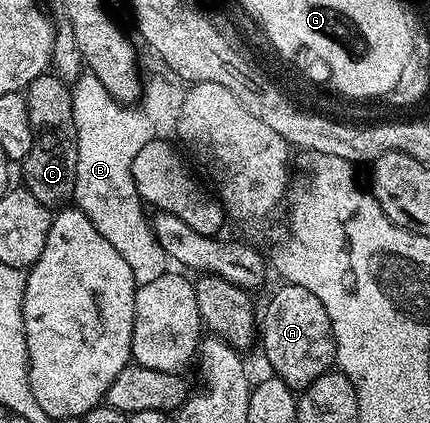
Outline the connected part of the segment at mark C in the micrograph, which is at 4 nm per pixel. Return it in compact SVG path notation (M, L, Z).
M42 74L36 76L29 83L28 88L24 89L23 95L27 102L27 114L31 118L31 150L19 164L21 176L25 179L22 180L23 187L31 194L35 194L35 198L39 198L43 207L60 210L73 200L73 191L75 190L76 132L75 117L72 113L71 88L56 74Z

